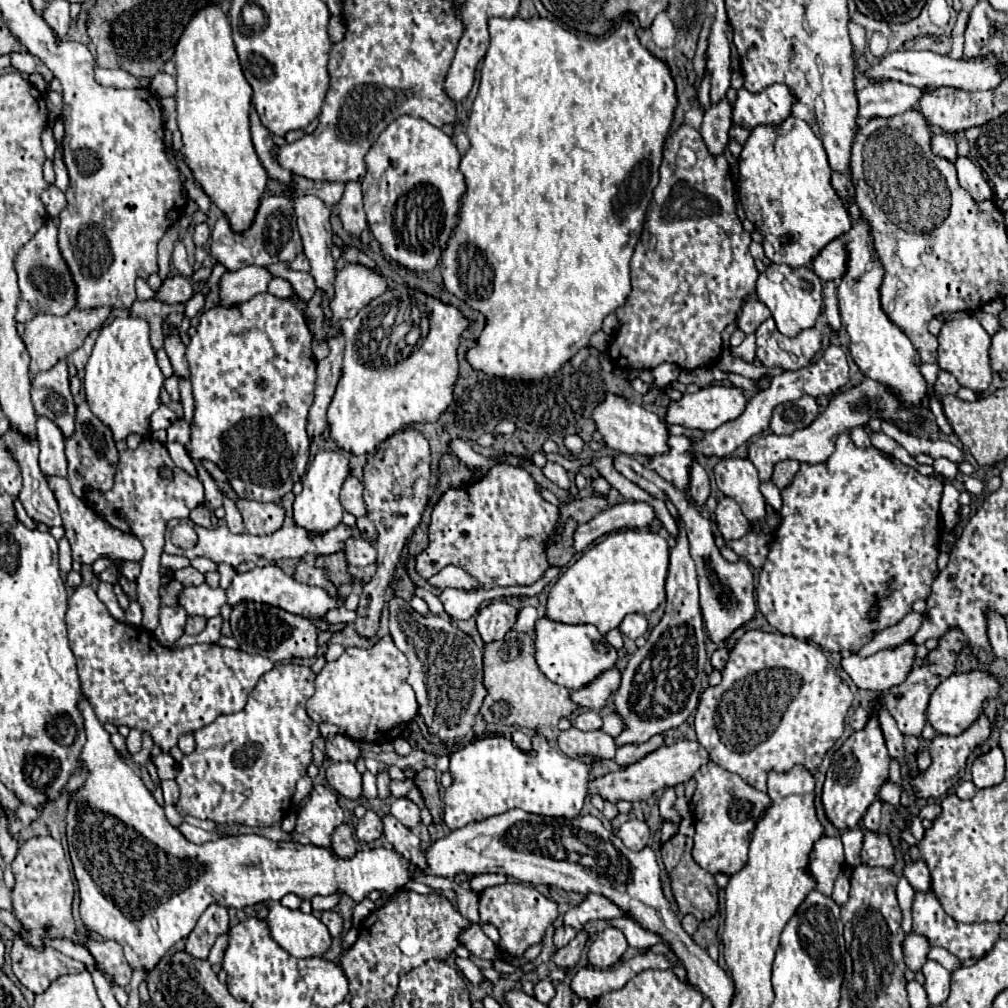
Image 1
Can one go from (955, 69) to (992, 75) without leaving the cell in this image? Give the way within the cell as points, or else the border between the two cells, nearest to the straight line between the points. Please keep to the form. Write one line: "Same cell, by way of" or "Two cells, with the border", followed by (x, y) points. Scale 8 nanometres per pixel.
Same cell, by way of (974, 73)

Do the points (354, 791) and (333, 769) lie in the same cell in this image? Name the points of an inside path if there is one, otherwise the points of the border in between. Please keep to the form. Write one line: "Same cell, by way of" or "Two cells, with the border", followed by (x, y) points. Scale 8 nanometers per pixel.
Same cell, by way of (345, 779)

